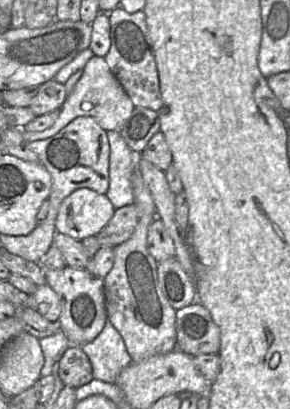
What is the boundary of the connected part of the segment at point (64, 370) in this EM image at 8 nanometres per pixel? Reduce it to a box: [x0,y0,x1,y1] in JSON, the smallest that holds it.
[58,346,93,388]

